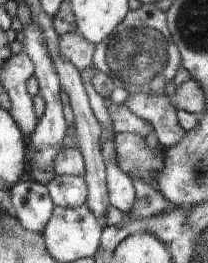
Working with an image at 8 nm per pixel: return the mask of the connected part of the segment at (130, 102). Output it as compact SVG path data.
M129 93L123 102L125 109L133 115L147 121L155 131L157 139L165 148L173 147L181 141L186 131L177 121L177 110L171 105L171 99L165 93Z

